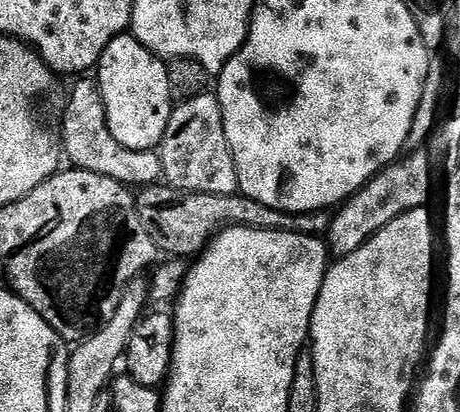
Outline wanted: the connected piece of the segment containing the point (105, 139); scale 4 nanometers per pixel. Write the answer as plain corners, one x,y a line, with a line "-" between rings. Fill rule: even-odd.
81,77
76,80
77,83
73,88
69,91
69,104
65,107
65,112
61,115
61,147
60,150
63,152
65,150
65,155
70,159
72,166
79,171
90,171
91,173
99,173
103,177
111,177
115,181
119,181
120,183
124,183
126,188
129,189
140,189
146,185
153,185
161,179
161,162
159,161
159,157
157,156
156,150
151,151
136,151
135,149
127,149
127,145
119,145
119,141
115,141
115,137
111,137
111,129
107,129
107,121
105,120
105,110
103,109
103,105
101,104
101,95
97,92
97,84
94,82
92,78
89,77

